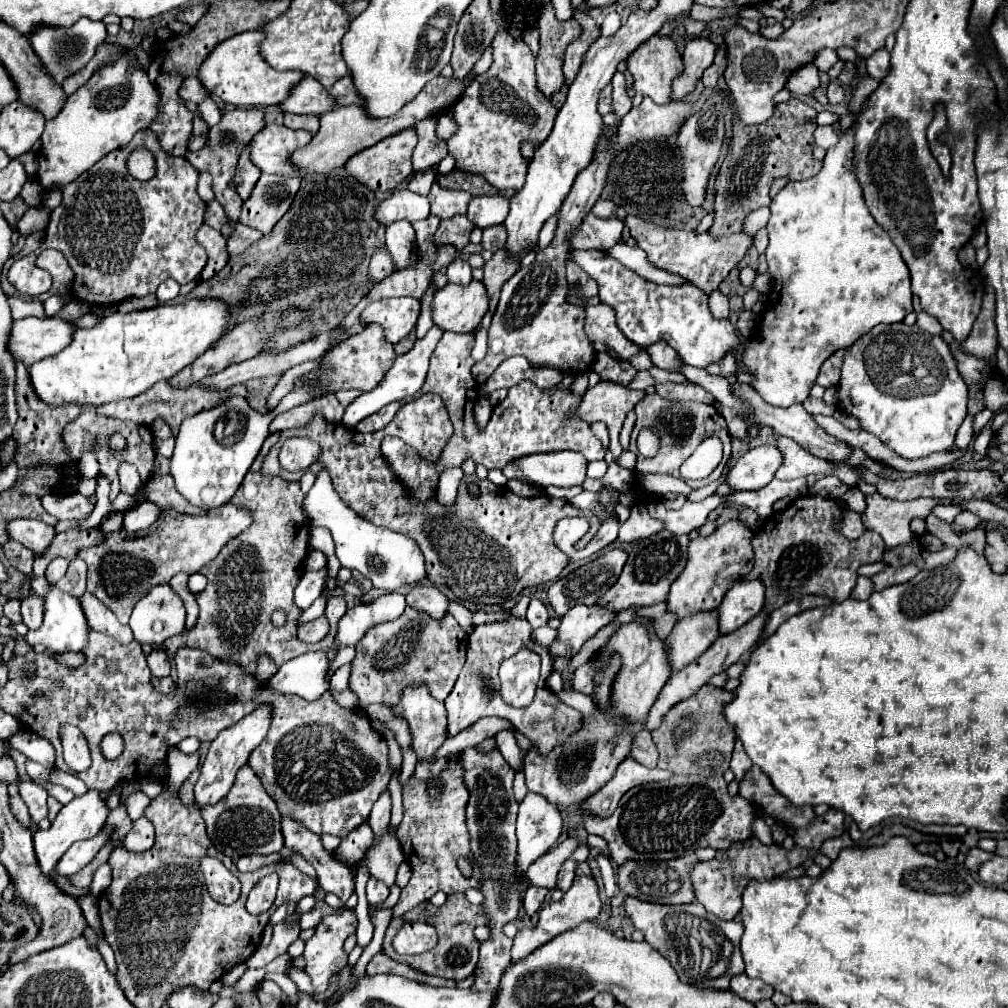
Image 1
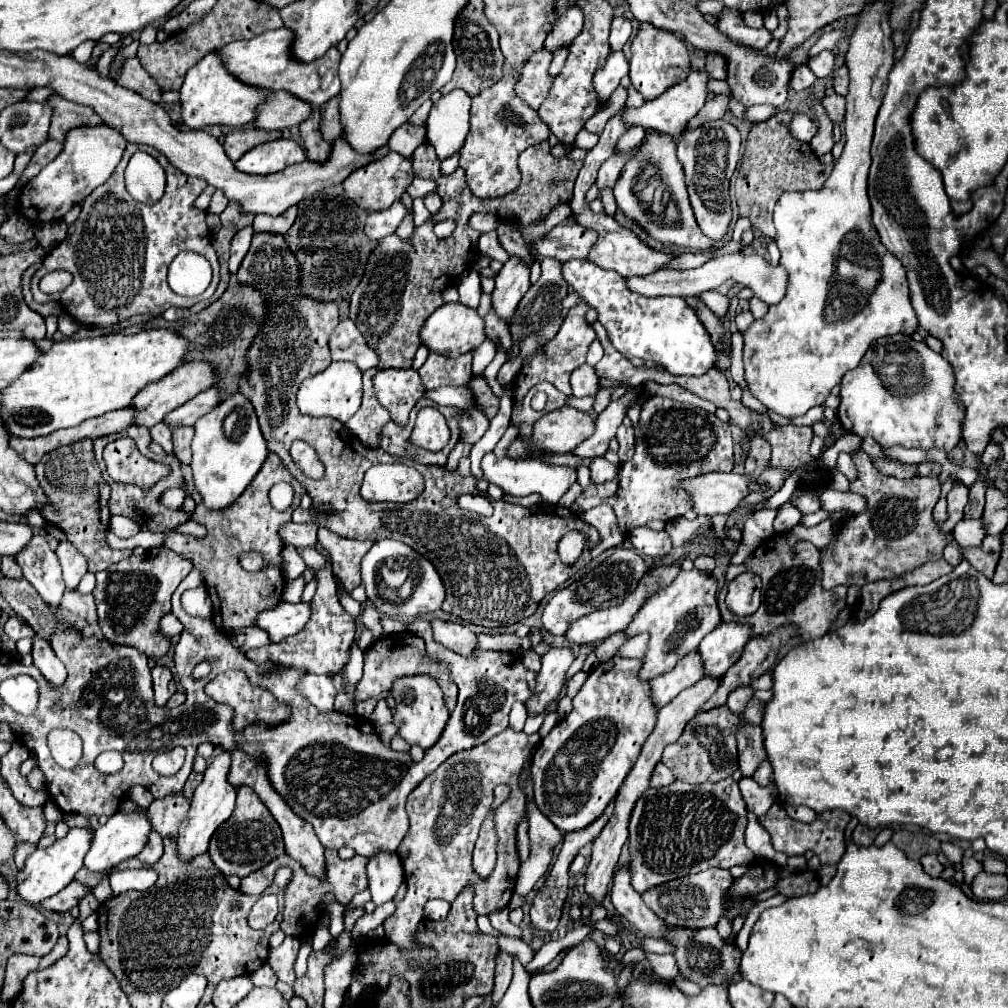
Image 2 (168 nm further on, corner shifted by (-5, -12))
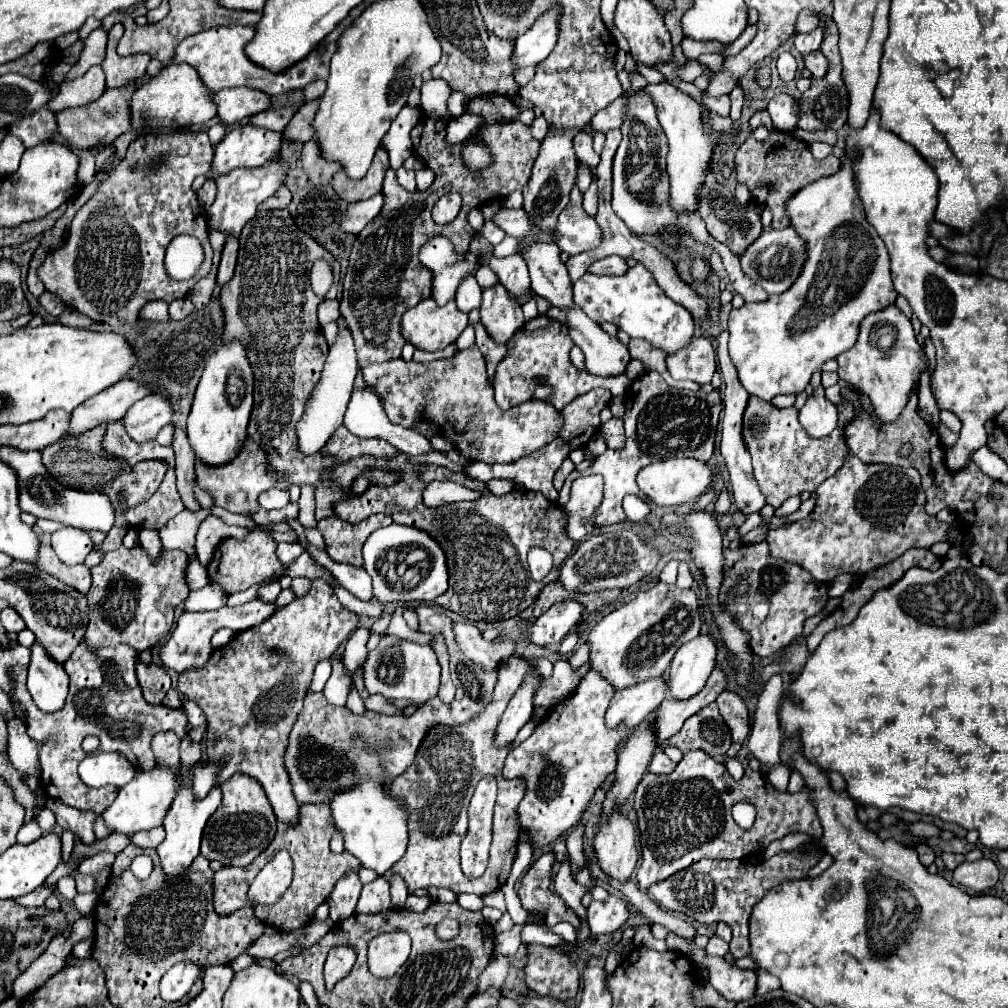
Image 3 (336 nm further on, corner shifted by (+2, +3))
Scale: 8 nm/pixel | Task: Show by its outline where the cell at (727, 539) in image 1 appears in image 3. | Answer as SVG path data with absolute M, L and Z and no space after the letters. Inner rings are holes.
M658 582L650 590L640 592L632 602L628 602L628 604L620 606L618 610L606 614L590 630L590 634L586 638L588 648L590 648L590 658L588 658L590 670L594 670L602 678L610 680L614 690L640 684L642 680L658 678L658 676L662 676L668 670L670 660L674 658L676 650L682 644L690 642L692 638L696 638L700 634L700 626L702 626L702 620L700 620L700 614L698 614L698 598L696 598L694 590L680 590L676 586Z

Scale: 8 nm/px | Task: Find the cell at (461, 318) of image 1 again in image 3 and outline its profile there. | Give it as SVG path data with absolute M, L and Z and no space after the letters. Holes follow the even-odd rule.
M428 298L404 312L400 332L414 348L434 352L454 344L466 326L468 314L460 312L454 300L446 306L438 306L432 298Z

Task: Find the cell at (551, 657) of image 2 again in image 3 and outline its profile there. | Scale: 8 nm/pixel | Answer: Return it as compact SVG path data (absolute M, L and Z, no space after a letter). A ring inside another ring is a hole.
M530 666L530 676L526 676L526 684L520 686L520 690L514 694L510 700L506 712L502 714L502 720L498 722L496 736L494 736L494 746L504 748L510 746L518 734L518 730L532 718L532 696L538 688L538 672L534 666Z

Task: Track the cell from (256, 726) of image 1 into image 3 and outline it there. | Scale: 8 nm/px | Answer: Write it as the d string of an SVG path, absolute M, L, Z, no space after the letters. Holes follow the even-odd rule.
M184 788L178 792L172 808L168 810L166 818L164 818L164 828L166 828L166 838L164 842L156 848L160 862L162 862L162 872L166 876L176 876L182 874L184 870L190 868L190 864L196 860L196 856L200 854L200 838L202 838L202 830L208 822L208 818L216 812L216 808L220 806L222 800L222 792L220 788L214 788L204 800L194 800L194 796L190 794L192 788Z

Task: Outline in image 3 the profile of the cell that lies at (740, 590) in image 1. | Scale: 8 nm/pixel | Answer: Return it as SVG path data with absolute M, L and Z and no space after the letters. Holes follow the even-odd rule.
M708 634L684 644L672 658L672 664L666 672L666 698L690 700L690 696L696 696L704 688L710 672L714 670L714 662L716 644Z

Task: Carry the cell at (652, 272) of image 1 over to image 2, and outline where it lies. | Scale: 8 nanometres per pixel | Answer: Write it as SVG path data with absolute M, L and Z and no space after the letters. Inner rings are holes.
M715 290L702 292L699 298L718 317L725 315L729 309L729 298Z

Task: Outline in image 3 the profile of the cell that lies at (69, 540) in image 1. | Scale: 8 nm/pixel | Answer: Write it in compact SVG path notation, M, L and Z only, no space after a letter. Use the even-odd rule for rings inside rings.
M106 426L102 428L94 428L92 432L80 434L76 438L70 440L58 440L54 444L50 444L48 448L42 450L42 462L48 468L48 472L66 488L76 488L76 490L98 490L110 496L110 501L116 508L116 524L110 530L108 538L96 546L96 550L116 550L122 544L122 536L128 532L130 525L124 518L122 512L122 504L140 504L146 502L160 486L164 474L166 474L166 462L158 462L158 460L146 460L146 462L138 462L134 466L130 466L128 462L124 462L122 458L118 460L114 454L108 454L102 446L106 434ZM131 468L131 469L130 469ZM120 490L124 490L124 500L121 500Z

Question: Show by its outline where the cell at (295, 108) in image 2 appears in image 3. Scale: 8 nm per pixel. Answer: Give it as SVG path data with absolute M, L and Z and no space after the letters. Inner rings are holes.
M250 88L218 90L212 94L212 100L218 108L218 114L216 114L218 120L222 120L222 124L226 124L226 126L242 122L244 118L270 108L268 94L250 90Z

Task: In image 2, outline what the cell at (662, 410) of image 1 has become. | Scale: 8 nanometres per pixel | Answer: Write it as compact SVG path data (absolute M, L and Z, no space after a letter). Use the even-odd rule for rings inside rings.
M651 397L641 409L641 419L635 429L635 455L631 457L631 461L625 461L621 465L621 473L617 475L617 479L585 489L575 503L581 507L583 513L604 502L611 505L617 513L619 529L623 531L623 535L627 535L633 527L647 525L653 519L671 521L675 517L681 517L689 509L689 495L681 491L681 483L685 479L695 479L697 475L705 475L709 471L727 473L733 469L733 463L733 439L731 427L727 423L721 423L715 415L705 411L695 413L691 409L677 409L677 403L671 399Z

